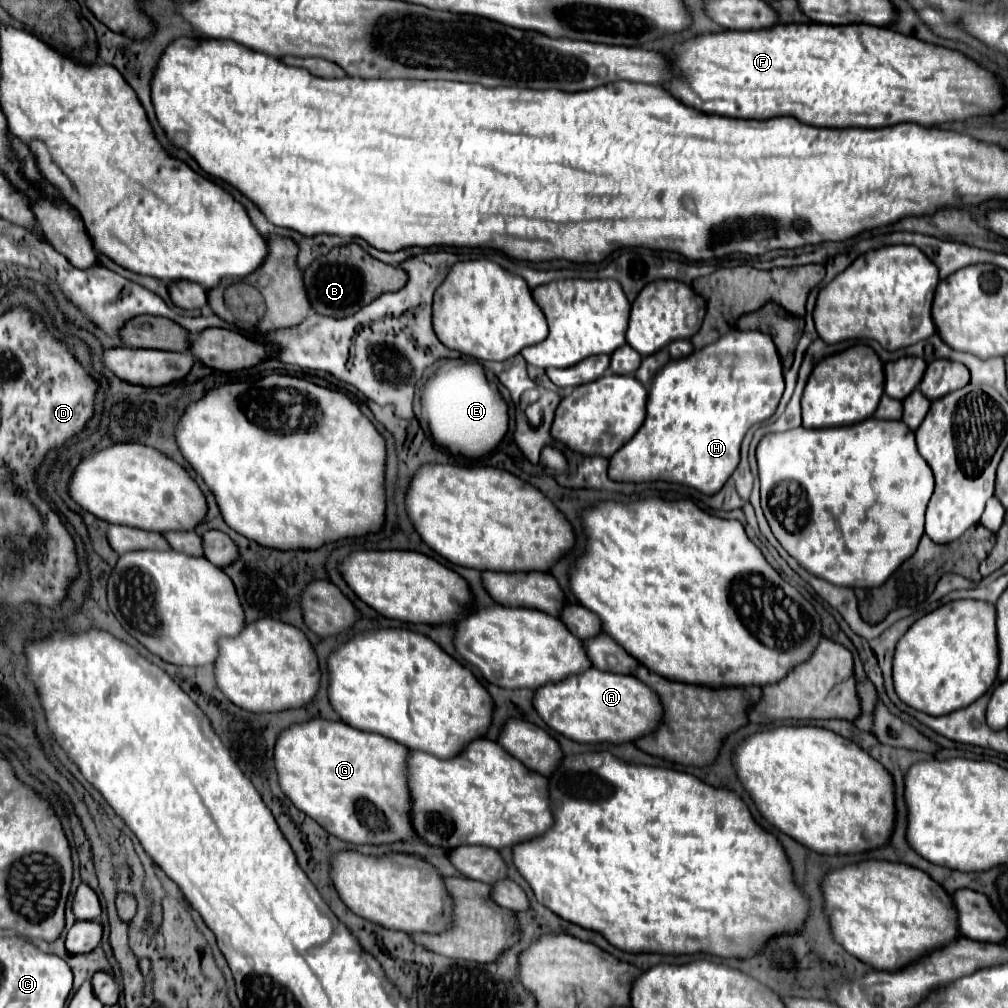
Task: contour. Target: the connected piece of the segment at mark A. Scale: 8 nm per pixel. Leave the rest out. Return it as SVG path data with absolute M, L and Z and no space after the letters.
M588 669L582 675L572 675L566 681L544 685L534 695L534 707L548 727L578 743L632 743L638 737L650 735L660 727L662 703L660 697L632 675L616 675Z

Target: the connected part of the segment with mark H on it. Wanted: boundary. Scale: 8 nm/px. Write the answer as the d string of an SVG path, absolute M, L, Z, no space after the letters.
M730 331L716 343L694 351L690 357L670 361L654 379L648 403L646 419L638 433L610 457L608 475L618 483L646 483L668 481L688 485L706 495L714 495L728 481L740 461L740 443L746 431L770 419L782 399L784 377L782 361L774 341L760 331Z

